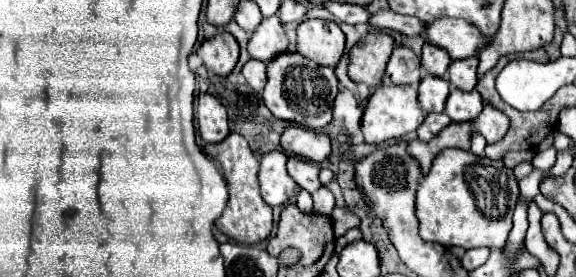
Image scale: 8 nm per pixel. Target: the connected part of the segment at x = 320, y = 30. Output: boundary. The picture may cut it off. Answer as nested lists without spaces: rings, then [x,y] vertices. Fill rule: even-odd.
[[[308,19],[298,27],[296,51],[318,65],[336,67],[344,53],[344,33],[334,21]]]

